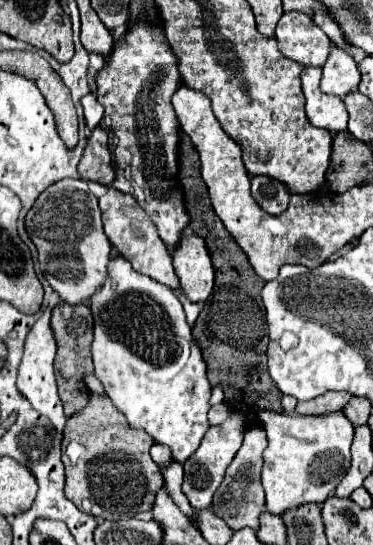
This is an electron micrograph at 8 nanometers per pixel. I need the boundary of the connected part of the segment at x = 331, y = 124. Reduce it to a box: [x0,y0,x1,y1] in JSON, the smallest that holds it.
[302,68,348,134]

